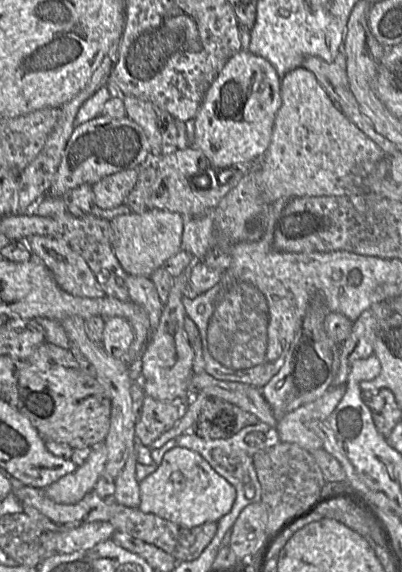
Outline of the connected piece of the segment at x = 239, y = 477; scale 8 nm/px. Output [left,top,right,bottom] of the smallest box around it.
[176,422,281,547]

